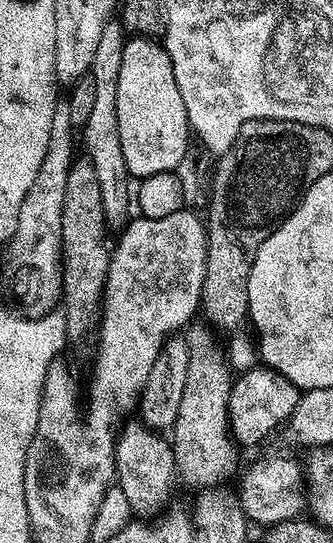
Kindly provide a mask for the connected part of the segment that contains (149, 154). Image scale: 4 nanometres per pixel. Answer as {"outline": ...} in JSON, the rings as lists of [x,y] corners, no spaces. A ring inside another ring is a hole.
{"outline":[[[145,34],[126,39],[119,70],[119,140],[122,142],[126,167],[133,178],[176,172],[179,164],[191,152],[189,119],[183,106],[183,94],[179,94],[179,82],[175,82],[171,58],[164,43],[157,41],[156,44],[153,40]]]}

